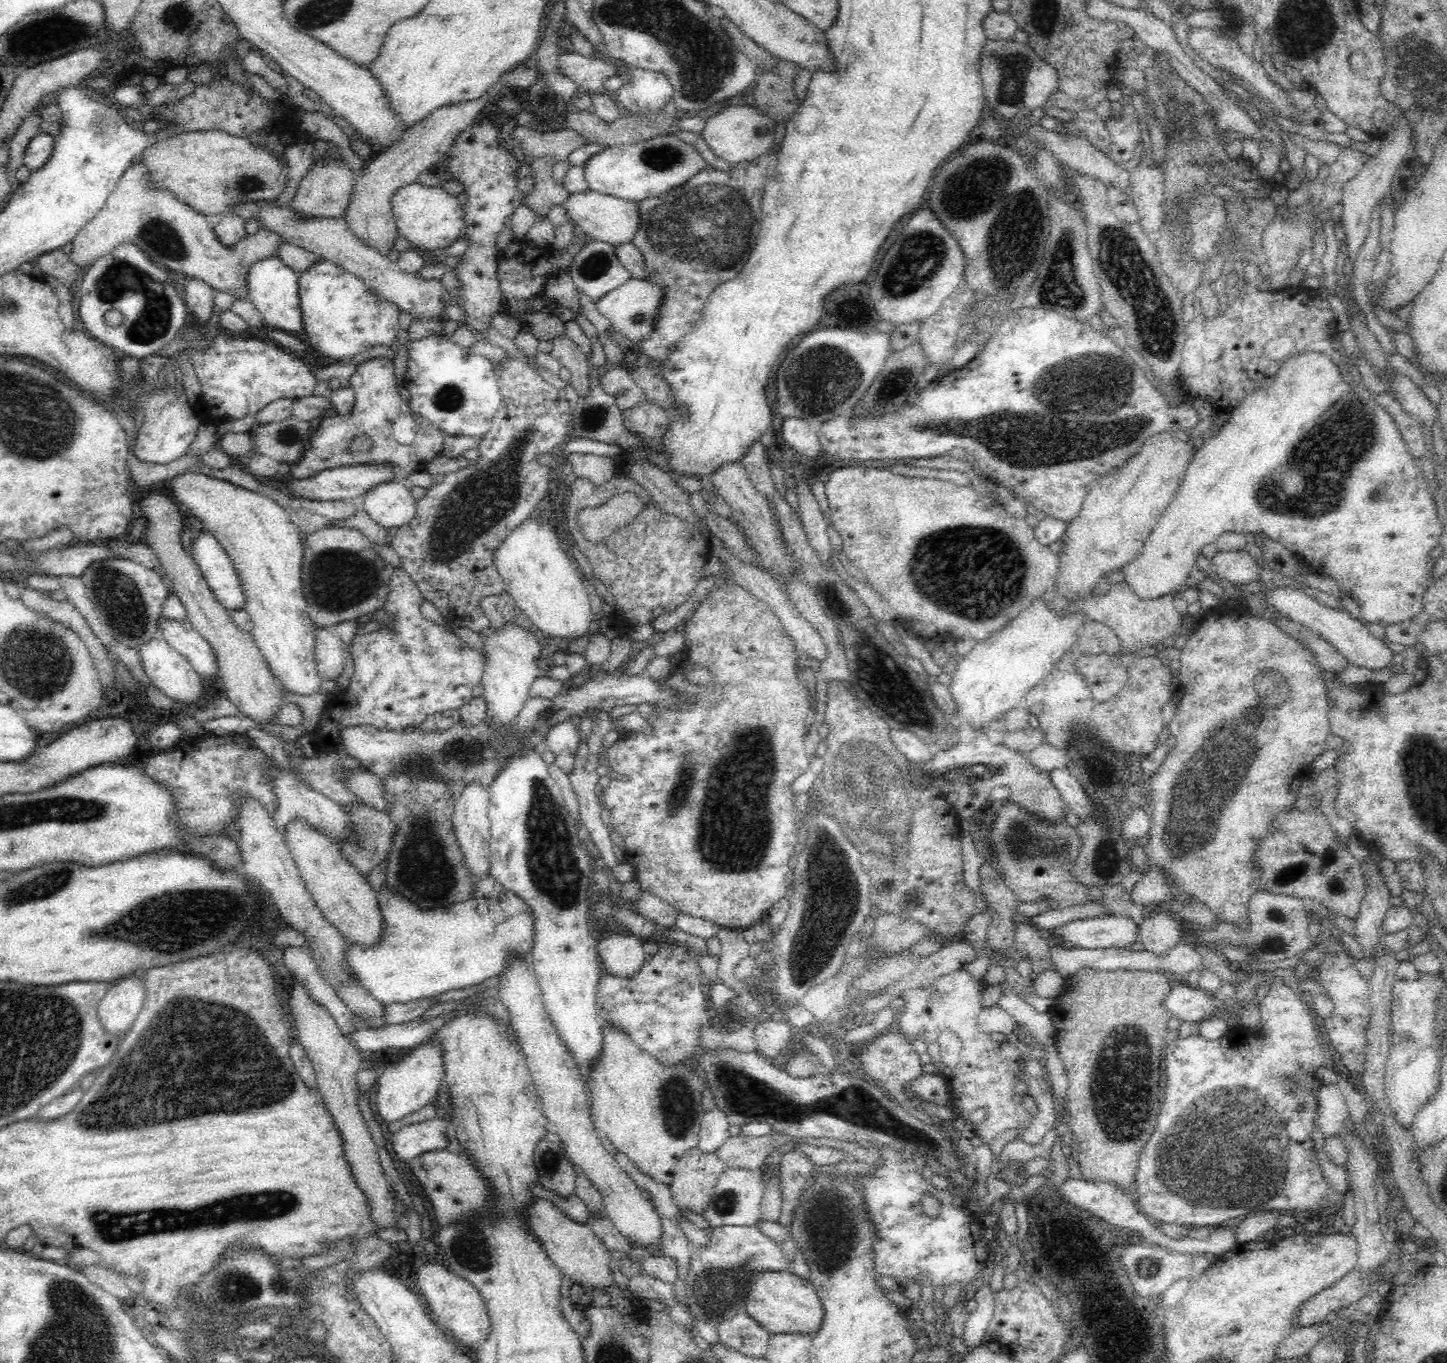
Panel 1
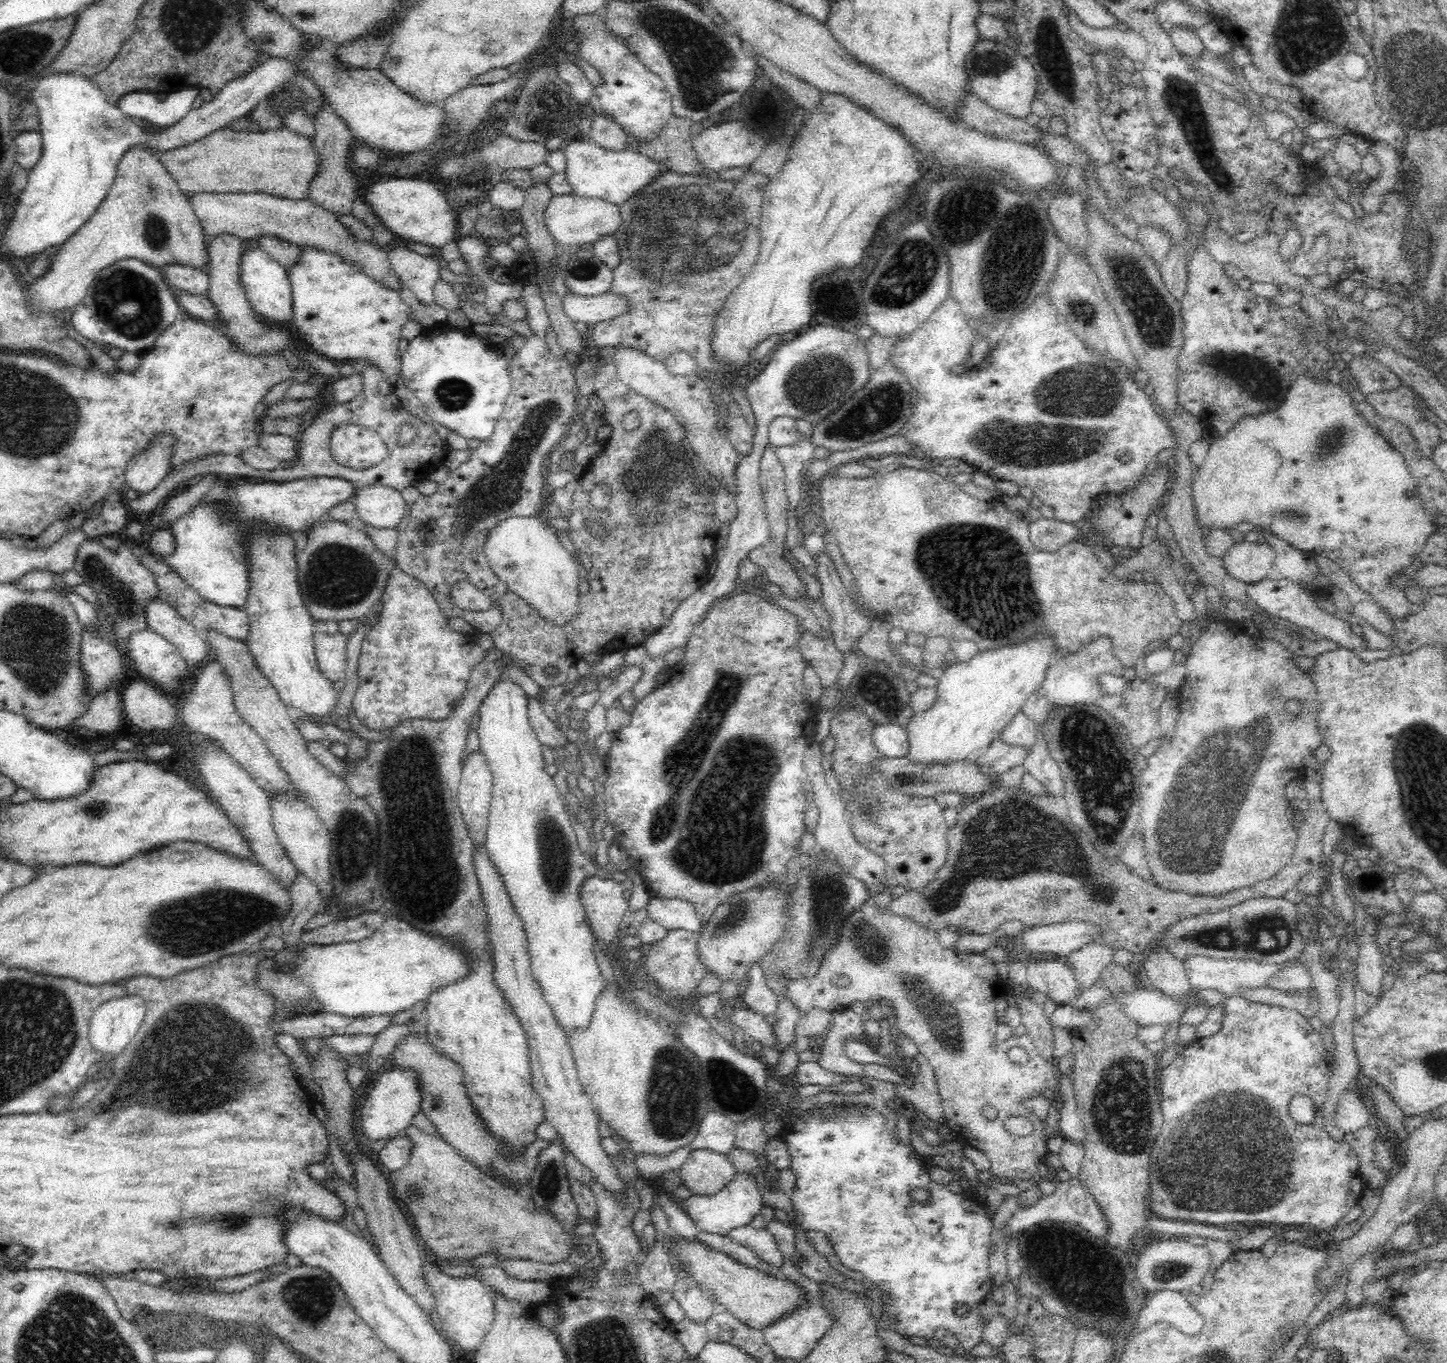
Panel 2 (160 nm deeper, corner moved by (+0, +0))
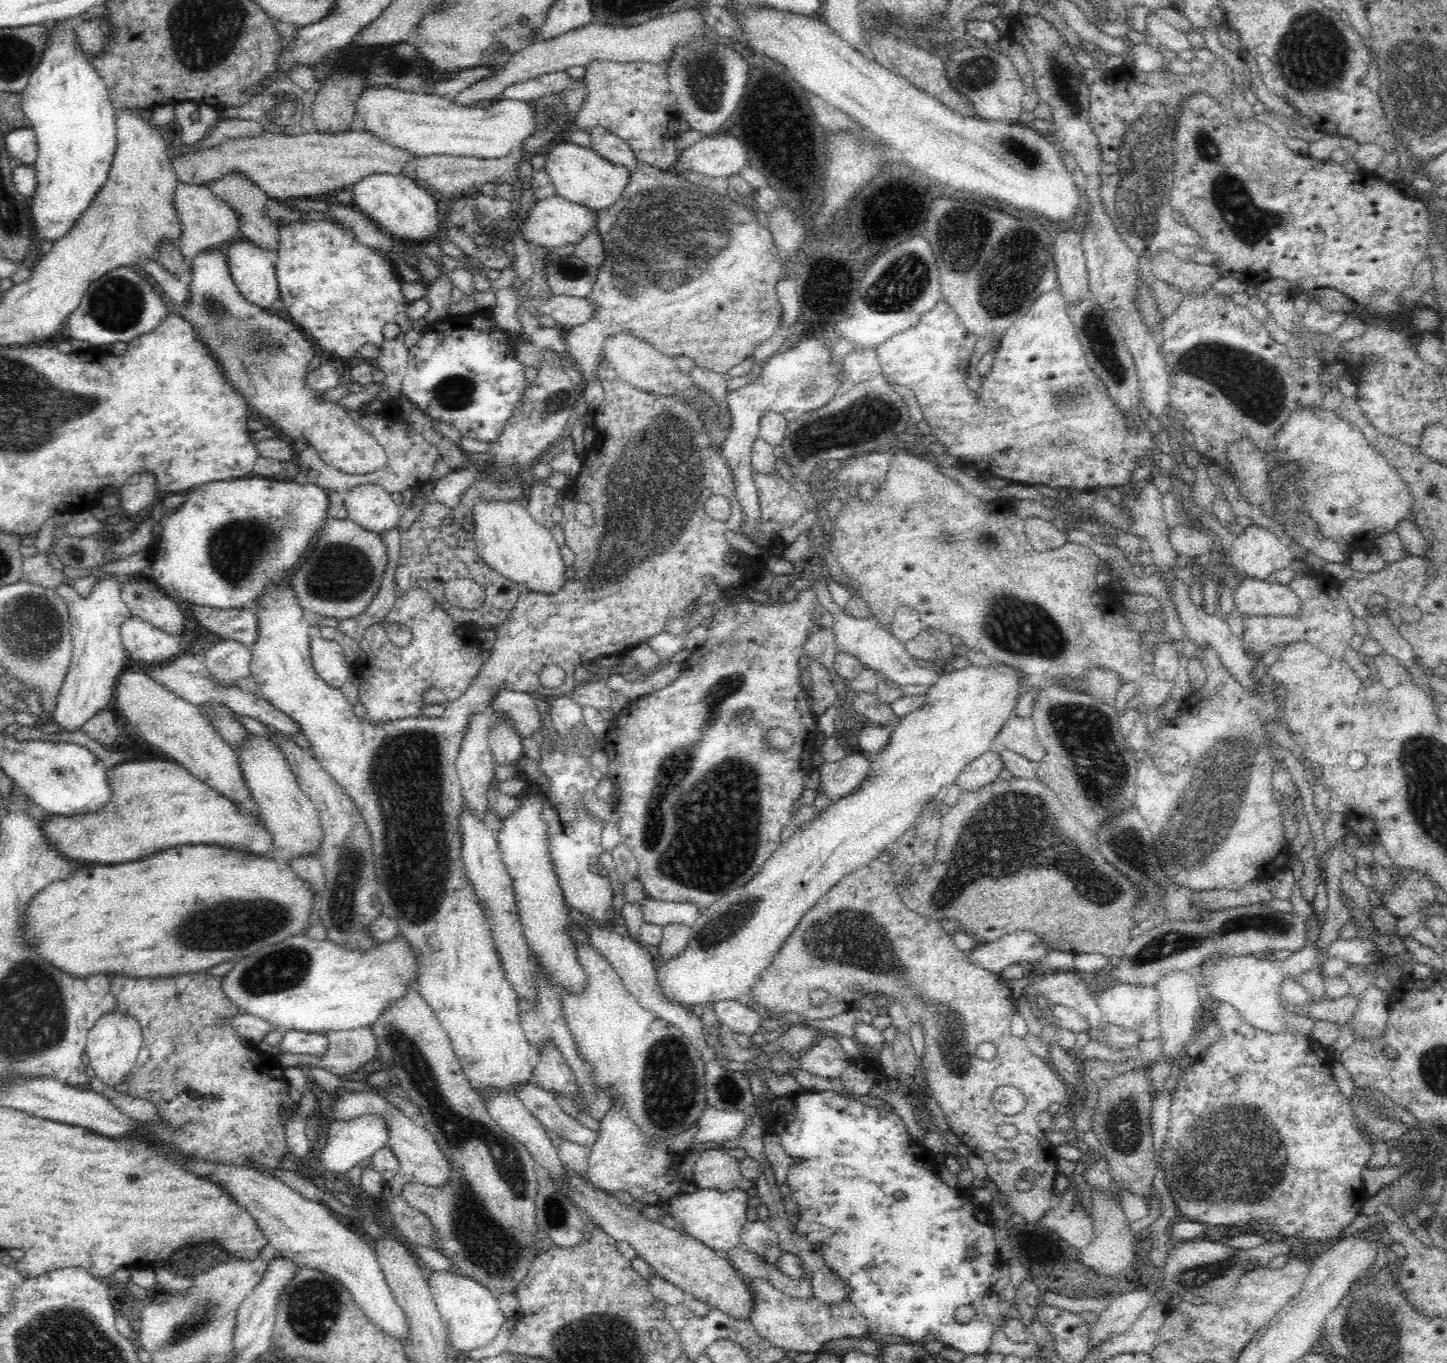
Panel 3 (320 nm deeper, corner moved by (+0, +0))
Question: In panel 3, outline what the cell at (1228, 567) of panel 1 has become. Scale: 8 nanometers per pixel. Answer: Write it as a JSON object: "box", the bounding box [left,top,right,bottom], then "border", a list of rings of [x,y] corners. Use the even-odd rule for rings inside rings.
{"box":[1228,522,1296,580],"border":[[[1254,522],[1235,536],[1232,543],[1228,559],[1252,579],[1266,580],[1270,574],[1286,569],[1296,559],[1276,534]]]}

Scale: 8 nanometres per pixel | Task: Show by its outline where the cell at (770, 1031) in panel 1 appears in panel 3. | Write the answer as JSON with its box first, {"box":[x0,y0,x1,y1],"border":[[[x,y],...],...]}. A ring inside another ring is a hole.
{"box":[713,1000,762,1036],"border":[[[737,1000],[716,1001],[713,1004],[715,1016],[720,1023],[728,1026],[734,1033],[752,1036],[759,1032],[762,1013],[758,1008],[744,1007]]]}

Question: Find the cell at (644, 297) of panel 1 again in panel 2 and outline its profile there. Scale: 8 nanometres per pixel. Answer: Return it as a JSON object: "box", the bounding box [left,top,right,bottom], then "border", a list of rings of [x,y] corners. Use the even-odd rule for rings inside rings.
{"box":[561,292,629,326],"border":[[[567,292],[561,300],[563,310],[570,317],[570,320],[583,322],[589,326],[620,316],[629,308],[627,298],[612,295],[612,293],[580,296]]]}

